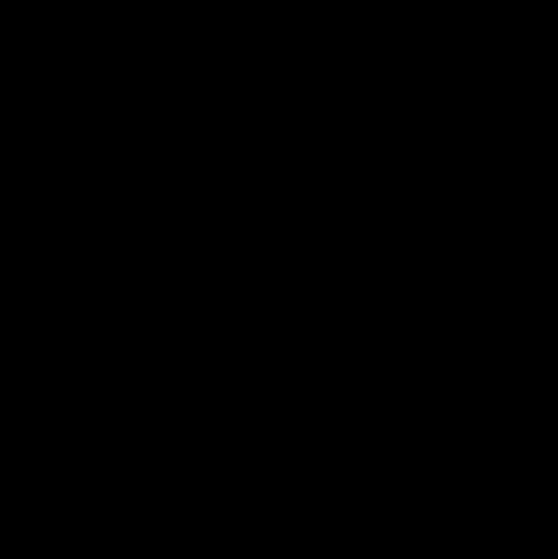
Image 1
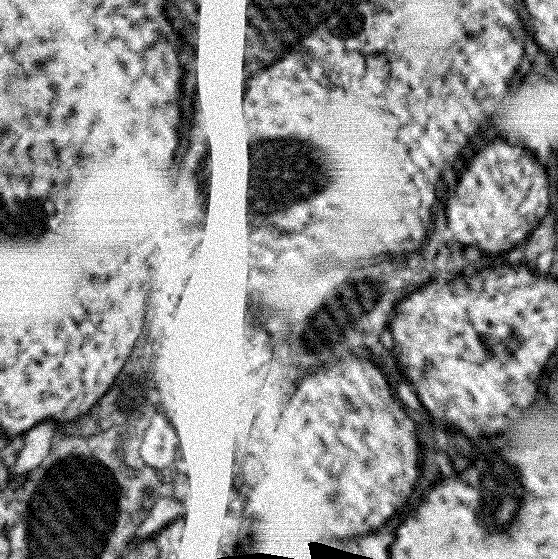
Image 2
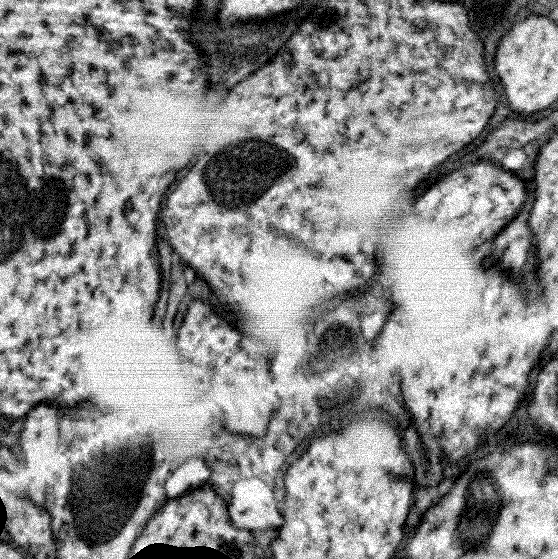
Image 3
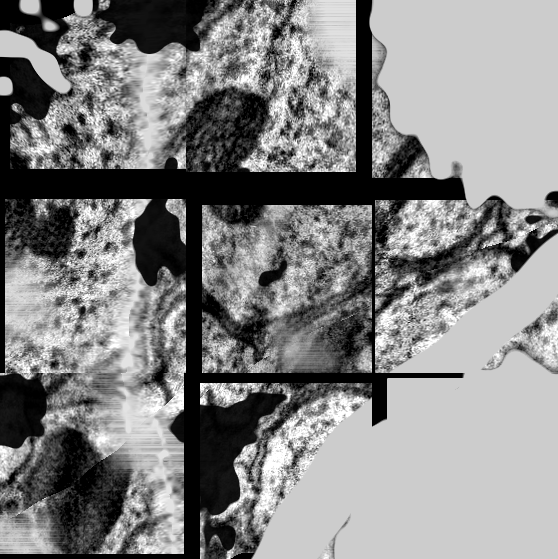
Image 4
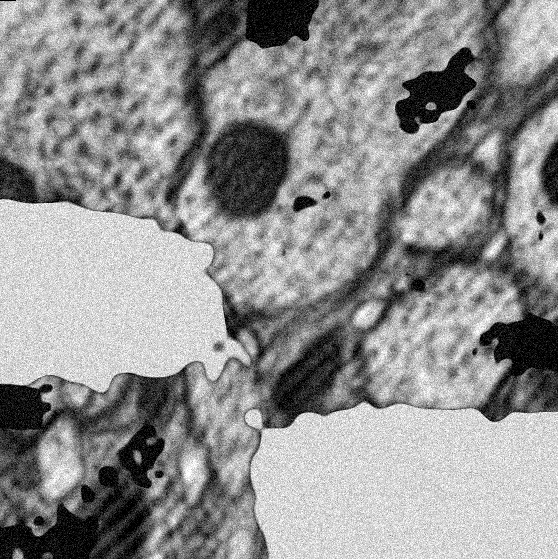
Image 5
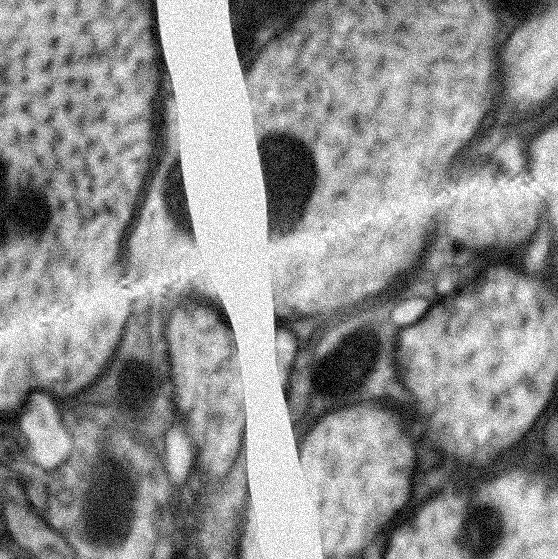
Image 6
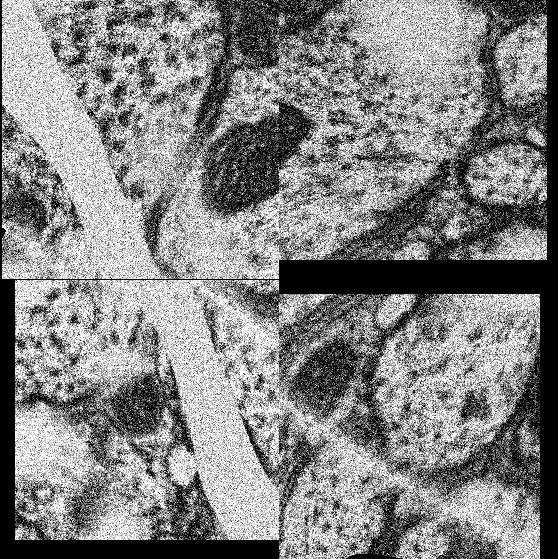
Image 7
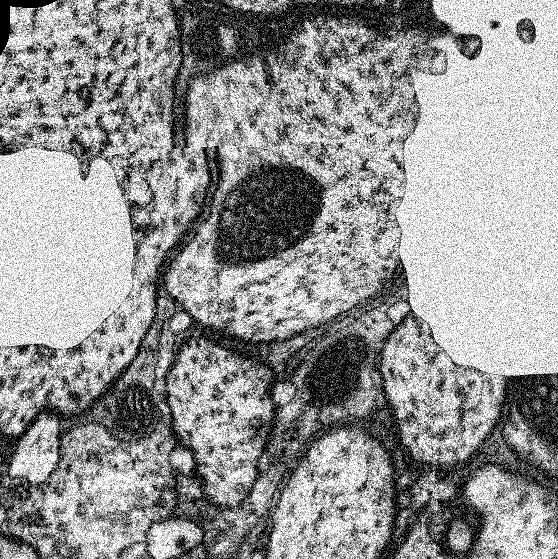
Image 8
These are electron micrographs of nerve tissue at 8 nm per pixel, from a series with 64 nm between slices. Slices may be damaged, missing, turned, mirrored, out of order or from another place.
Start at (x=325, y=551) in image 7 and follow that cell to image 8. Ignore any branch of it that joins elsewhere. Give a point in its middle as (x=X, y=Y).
(x=338, y=516)

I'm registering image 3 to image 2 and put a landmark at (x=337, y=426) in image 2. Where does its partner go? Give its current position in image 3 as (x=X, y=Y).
(x=344, y=491)

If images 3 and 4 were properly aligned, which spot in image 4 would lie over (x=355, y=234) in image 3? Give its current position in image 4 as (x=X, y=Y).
(x=355, y=241)

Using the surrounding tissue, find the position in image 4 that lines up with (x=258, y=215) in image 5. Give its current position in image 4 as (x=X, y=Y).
(x=248, y=227)

